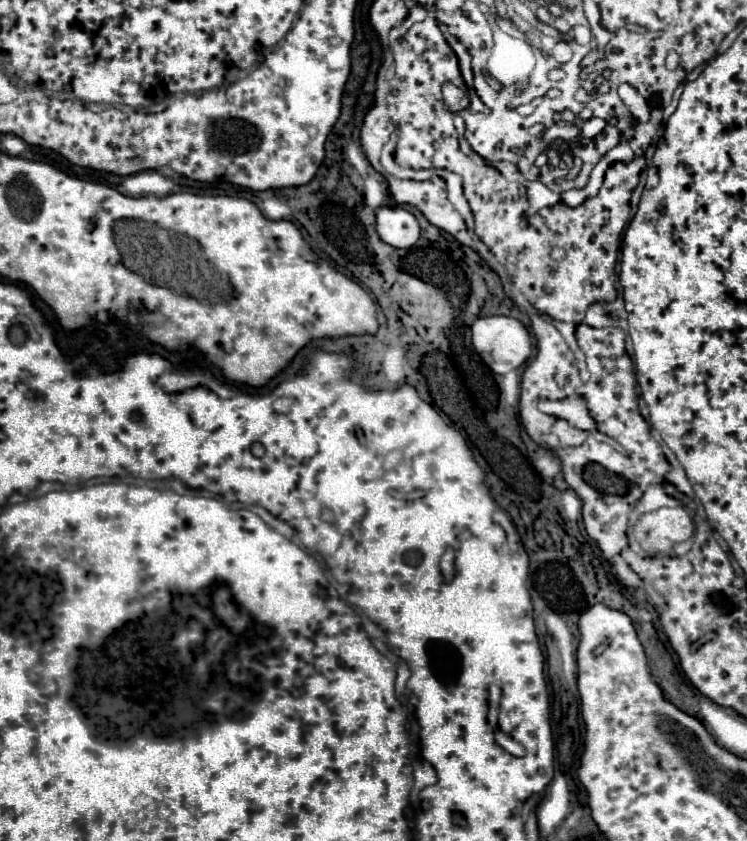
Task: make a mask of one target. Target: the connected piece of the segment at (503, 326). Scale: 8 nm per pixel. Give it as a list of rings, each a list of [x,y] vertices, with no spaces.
[[[483,316],[473,322],[473,346],[483,358],[483,362],[495,374],[507,374],[519,368],[531,354],[531,336],[529,330],[511,316]]]

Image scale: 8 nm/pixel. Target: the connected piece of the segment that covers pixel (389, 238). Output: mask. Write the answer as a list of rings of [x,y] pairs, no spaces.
[[[383,206],[377,210],[377,232],[393,248],[411,248],[419,240],[417,218],[401,206]]]

